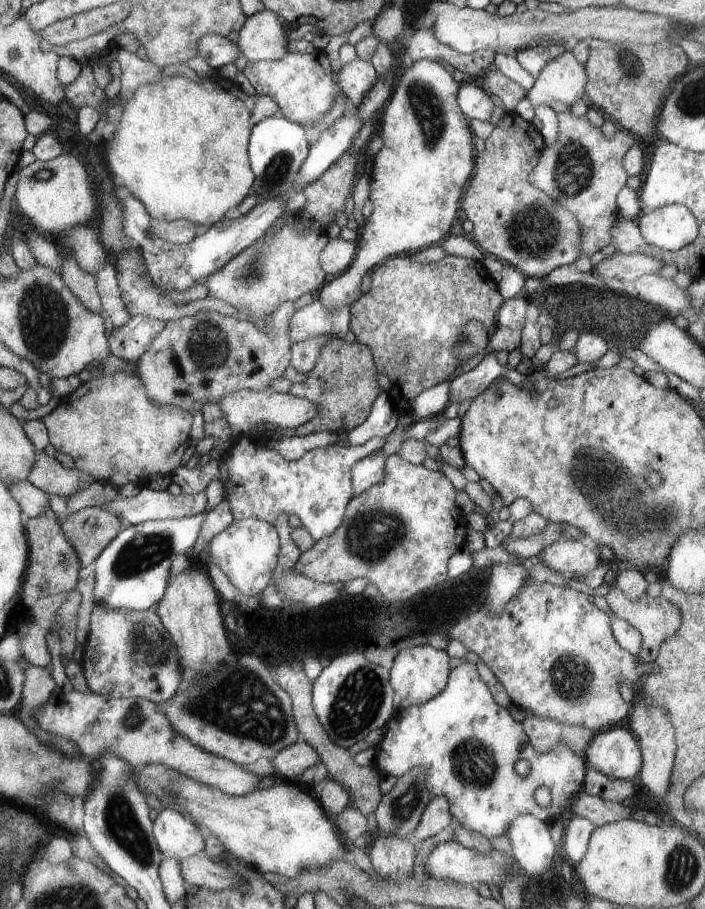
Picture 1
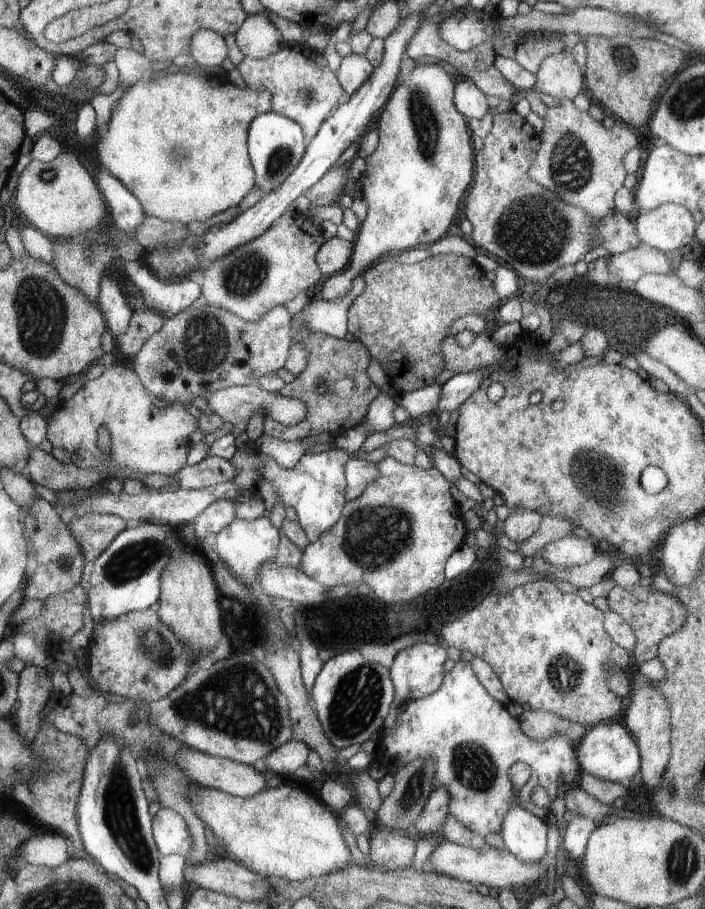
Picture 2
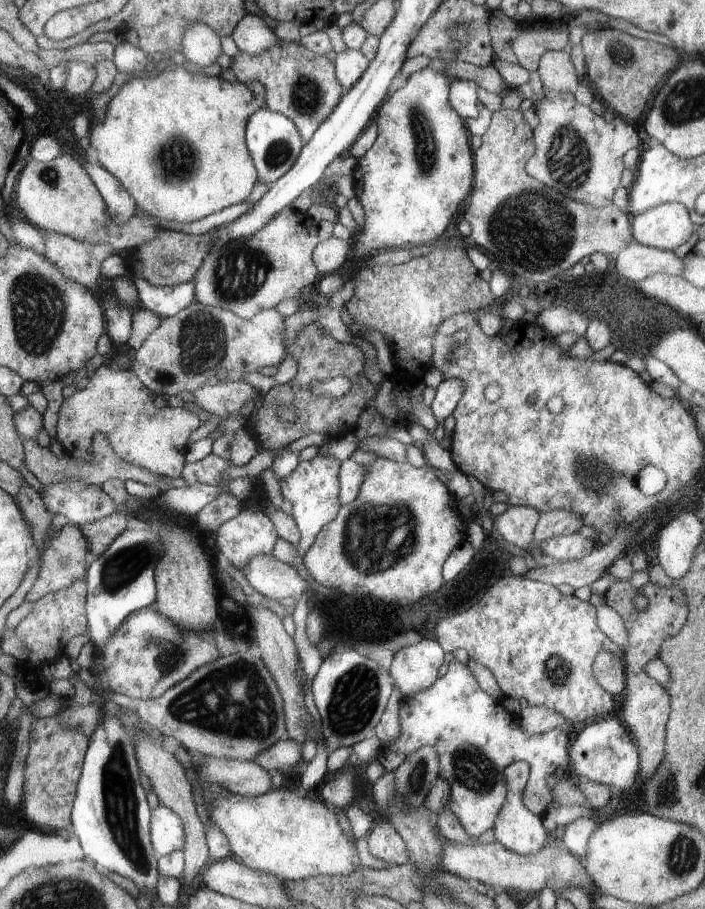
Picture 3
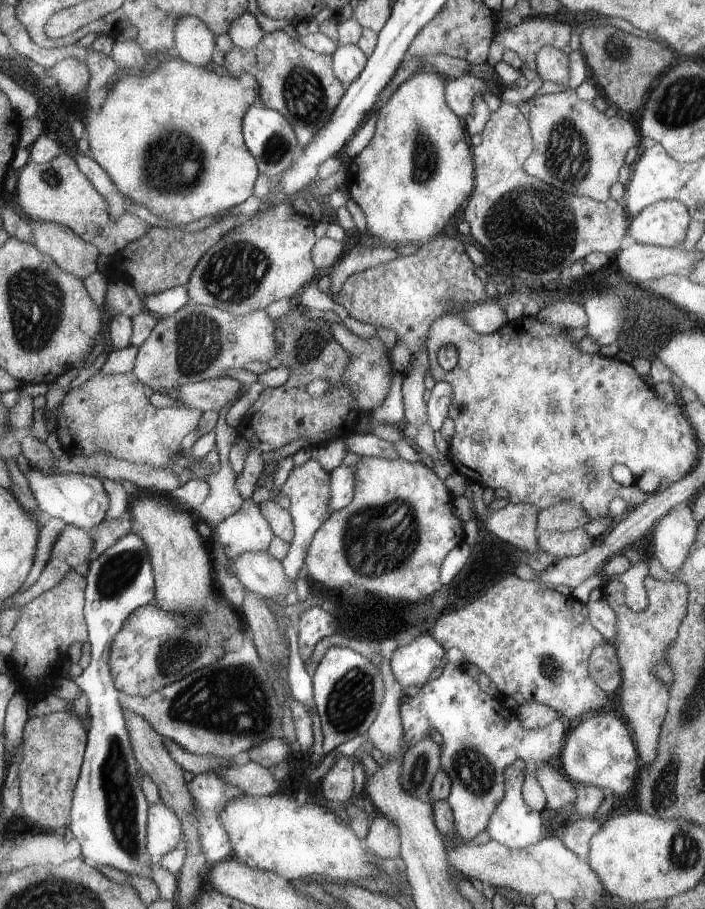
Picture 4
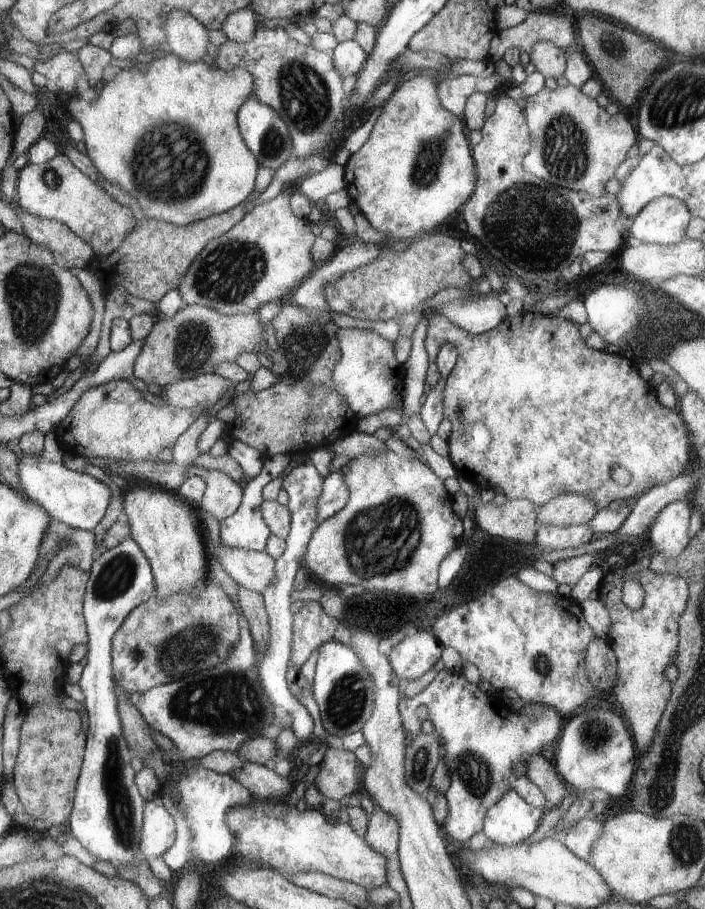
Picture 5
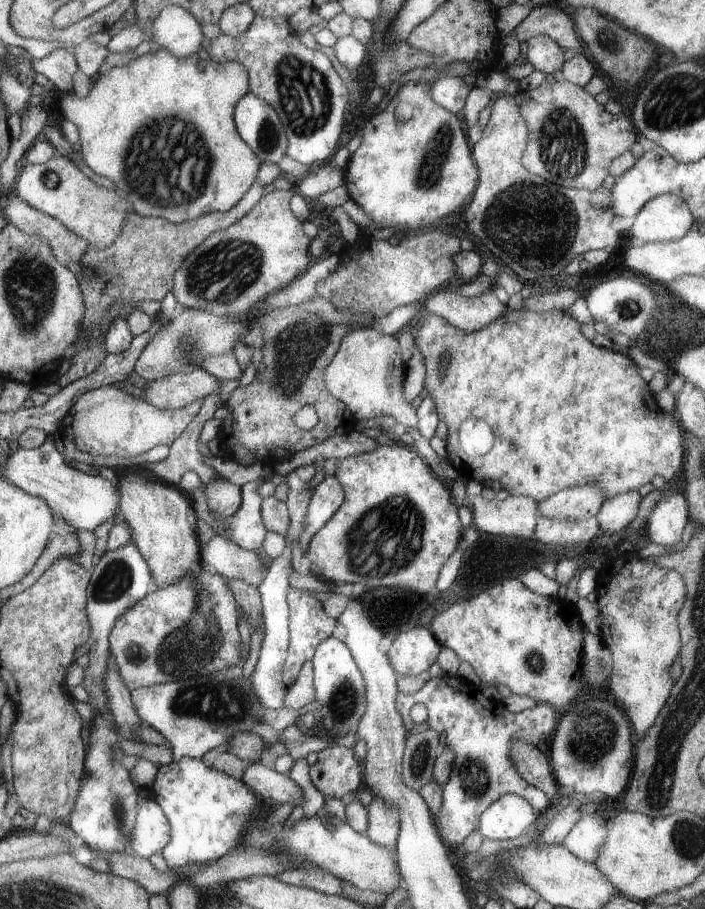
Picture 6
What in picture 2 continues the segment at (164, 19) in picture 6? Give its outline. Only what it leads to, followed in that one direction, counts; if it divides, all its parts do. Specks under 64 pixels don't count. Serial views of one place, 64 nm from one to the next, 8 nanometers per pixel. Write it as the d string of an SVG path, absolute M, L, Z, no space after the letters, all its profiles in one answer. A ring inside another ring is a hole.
M197 30L191 38L191 54L201 68L217 68L227 58L227 46L221 34L211 30Z

